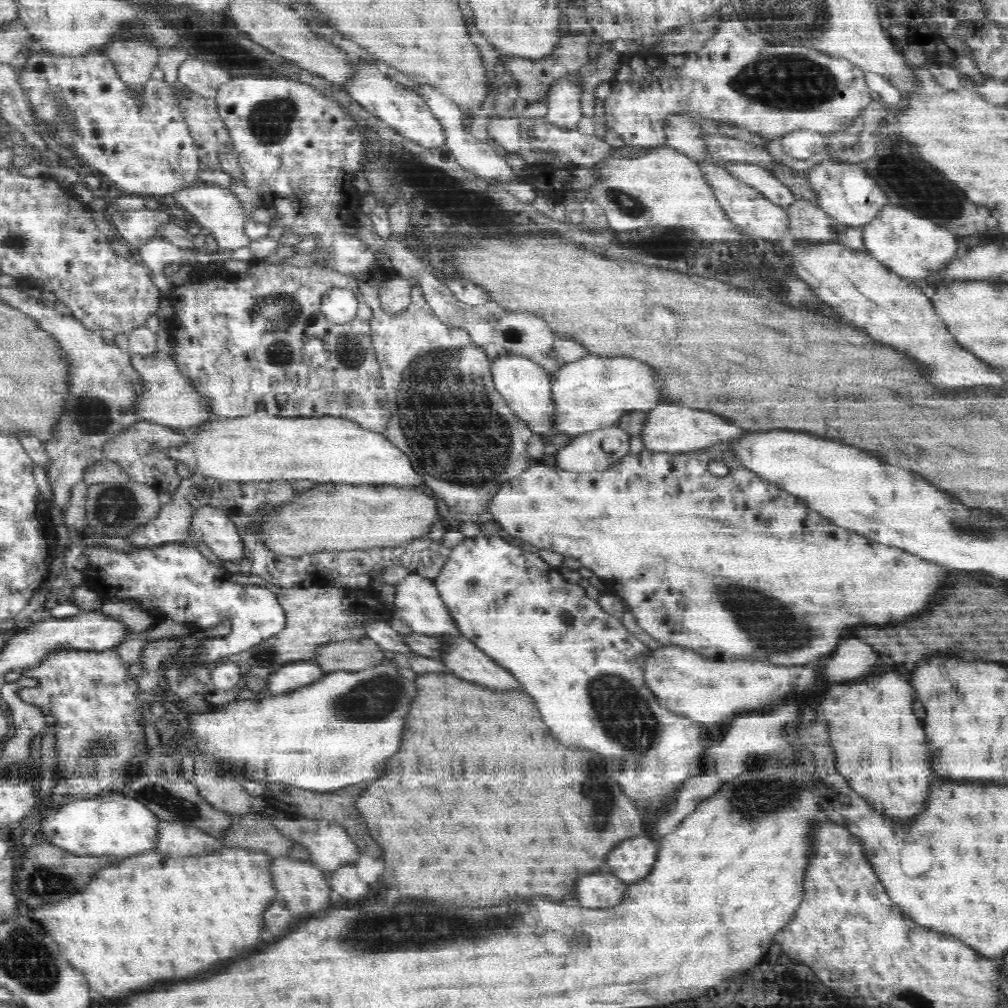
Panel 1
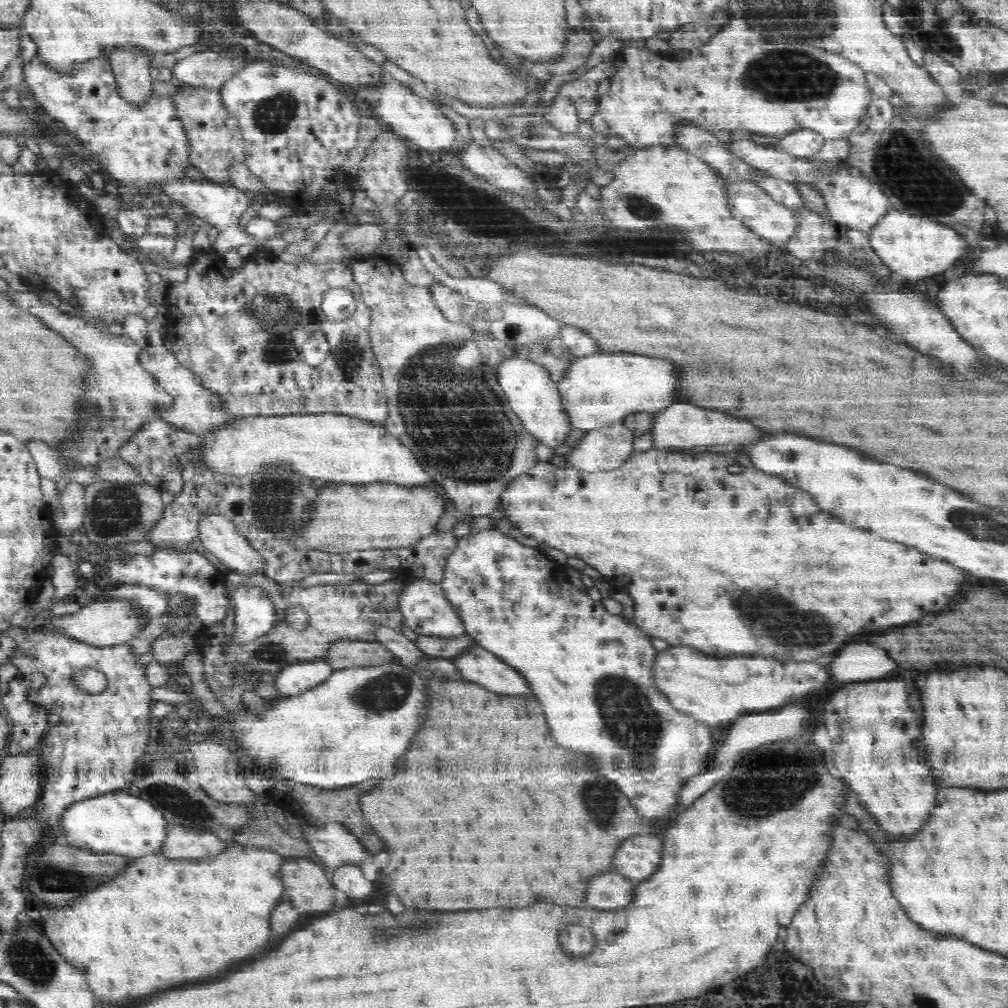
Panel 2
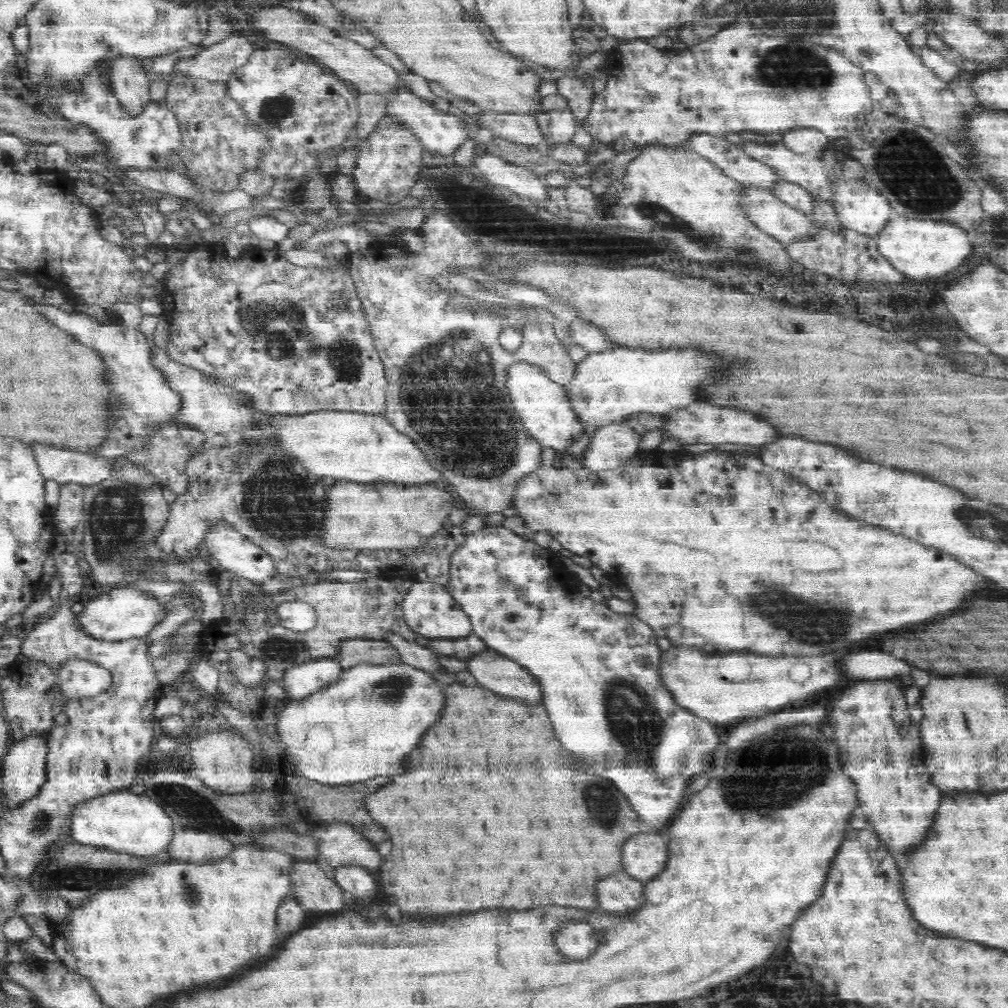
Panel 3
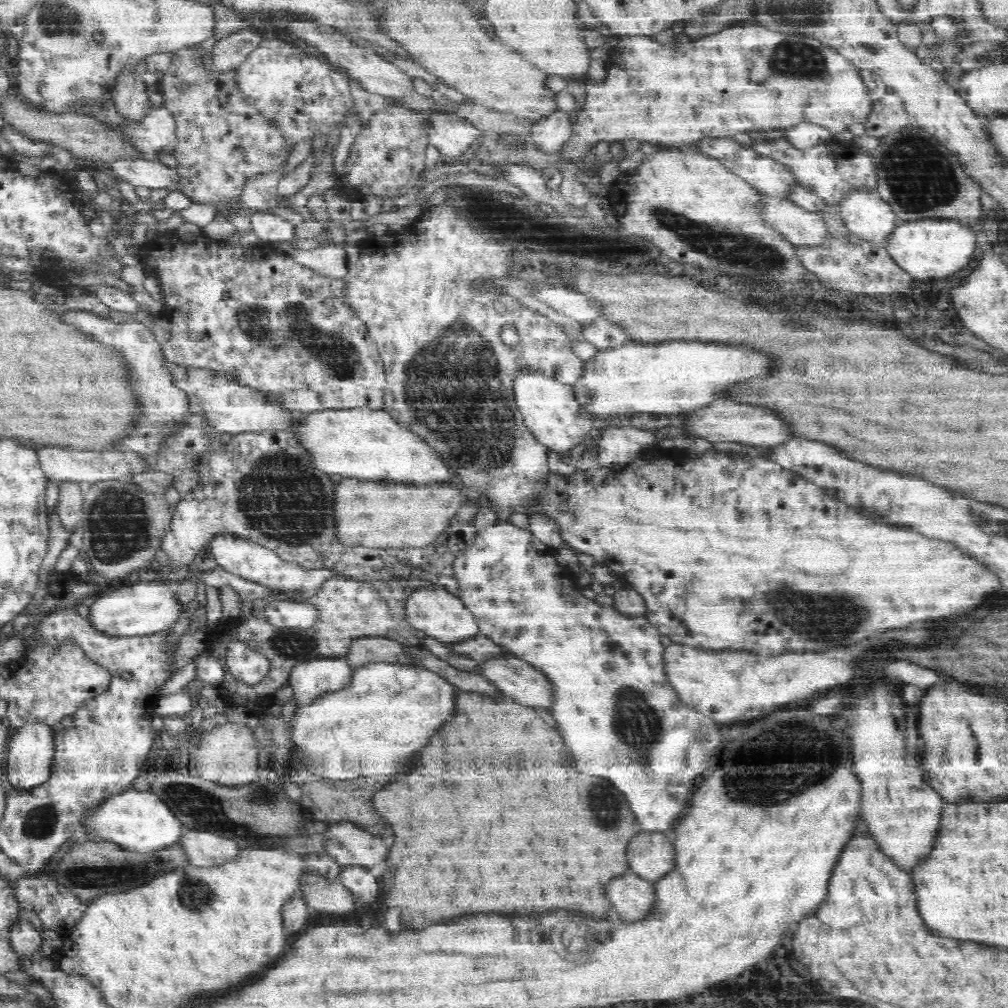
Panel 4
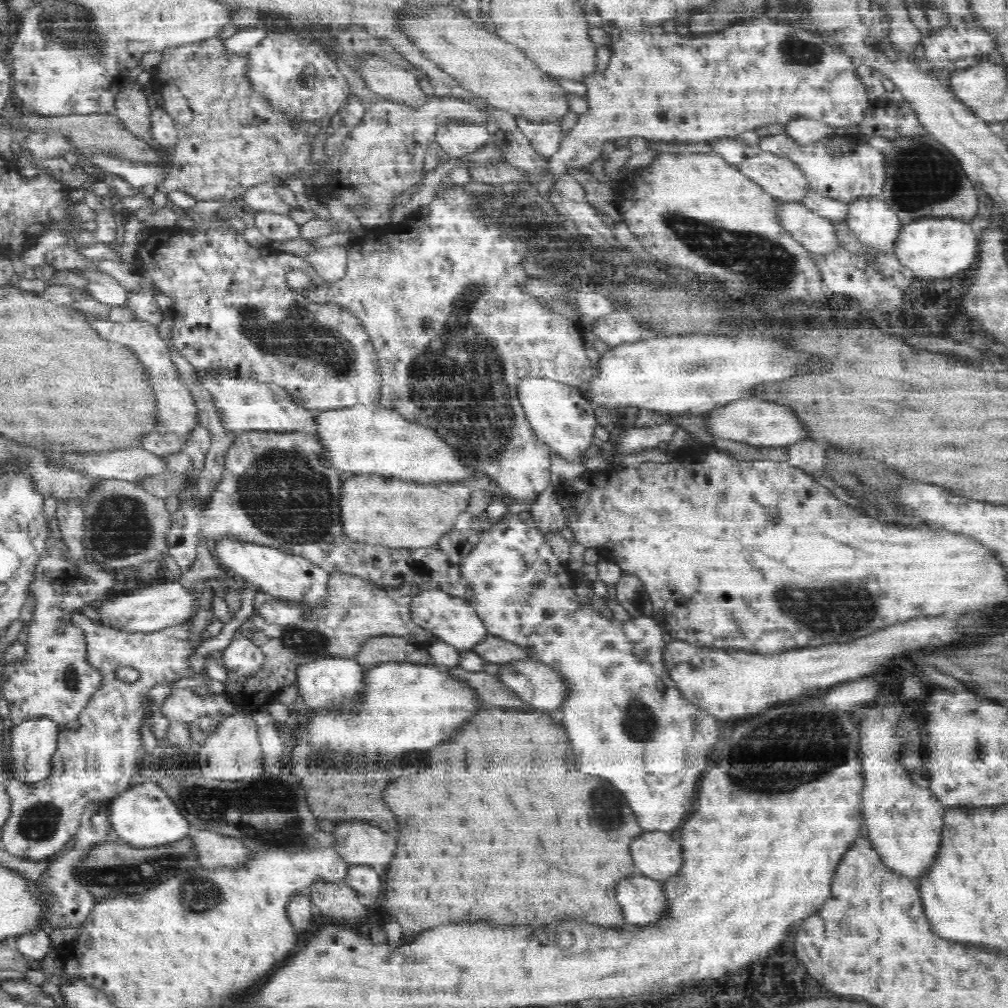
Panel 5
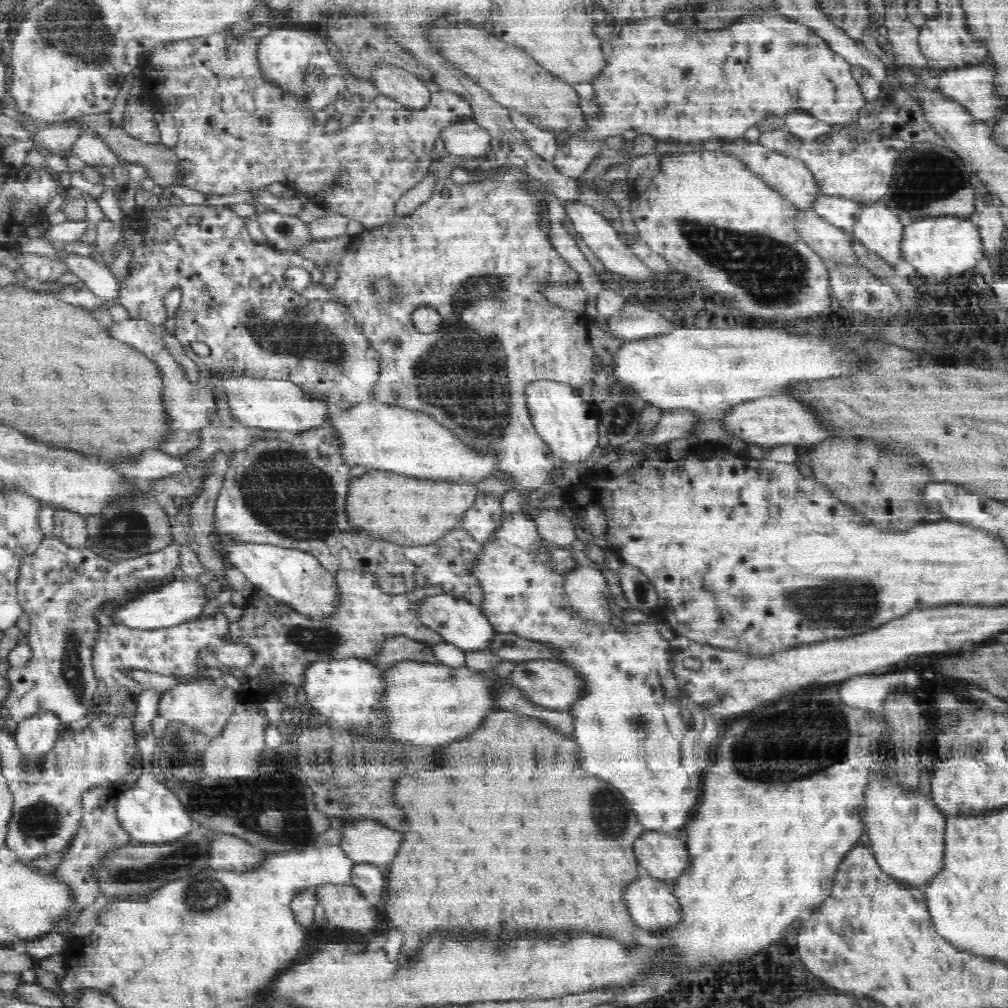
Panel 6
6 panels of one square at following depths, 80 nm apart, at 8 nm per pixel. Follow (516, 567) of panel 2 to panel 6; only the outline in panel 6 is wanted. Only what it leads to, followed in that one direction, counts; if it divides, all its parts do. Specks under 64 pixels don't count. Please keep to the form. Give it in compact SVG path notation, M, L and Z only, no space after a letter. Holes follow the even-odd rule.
M516 511L505 518L498 534L500 541L485 545L485 555L476 570L481 585L485 587L485 605L480 608L497 632L514 632L532 640L551 642L561 650L563 657L558 660L573 663L585 671L589 677L589 693L570 708L575 716L574 739L578 743L582 769L586 770L588 758L594 758L596 774L594 770L586 772L616 786L647 830L662 830L665 833L679 830L693 818L692 812L696 812L694 806L702 794L702 774L712 762L710 758L714 758L710 756L710 746L718 740L718 724L712 722L712 713L689 699L678 684L673 671L670 643L660 635L653 614L644 622L630 625L627 631L600 627L588 629L584 623L570 617L565 609L567 601L562 595L565 574L550 572L546 565L539 564L539 560L534 561L526 550L526 546L534 542L536 532L534 519L522 511Z

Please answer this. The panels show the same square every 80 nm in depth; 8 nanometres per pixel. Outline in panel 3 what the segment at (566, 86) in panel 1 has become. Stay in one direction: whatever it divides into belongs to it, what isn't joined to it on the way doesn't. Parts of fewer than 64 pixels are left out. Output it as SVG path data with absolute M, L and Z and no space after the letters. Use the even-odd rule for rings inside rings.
M568 108L545 112L538 117L537 124L546 148L571 142L578 129L578 121Z

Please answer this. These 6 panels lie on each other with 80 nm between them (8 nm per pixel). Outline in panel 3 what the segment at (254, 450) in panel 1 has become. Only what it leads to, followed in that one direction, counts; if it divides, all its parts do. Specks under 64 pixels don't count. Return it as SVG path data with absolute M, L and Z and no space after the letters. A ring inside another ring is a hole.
M325 410L305 415L277 417L266 427L244 433L252 437L277 434L281 447L293 454L304 467L318 476L334 476L352 482L387 482L406 486L441 483L440 474L420 450L384 414L357 410Z

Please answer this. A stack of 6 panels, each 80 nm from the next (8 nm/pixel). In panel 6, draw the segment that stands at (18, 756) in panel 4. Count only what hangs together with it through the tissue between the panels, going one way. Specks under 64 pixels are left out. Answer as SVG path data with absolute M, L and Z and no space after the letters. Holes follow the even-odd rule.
M40 710L17 724L13 734L22 752L36 764L40 754L44 754L54 744L62 729L63 720L53 710Z

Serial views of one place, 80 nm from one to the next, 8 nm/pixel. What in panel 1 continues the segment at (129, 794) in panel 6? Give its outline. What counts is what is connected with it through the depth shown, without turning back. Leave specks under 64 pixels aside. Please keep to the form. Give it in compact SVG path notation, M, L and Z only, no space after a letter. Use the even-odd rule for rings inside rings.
M124 794L102 796L70 802L58 812L46 810L42 823L37 827L39 839L65 848L74 854L114 854L114 856L137 857L154 851L160 840L162 820L142 802Z

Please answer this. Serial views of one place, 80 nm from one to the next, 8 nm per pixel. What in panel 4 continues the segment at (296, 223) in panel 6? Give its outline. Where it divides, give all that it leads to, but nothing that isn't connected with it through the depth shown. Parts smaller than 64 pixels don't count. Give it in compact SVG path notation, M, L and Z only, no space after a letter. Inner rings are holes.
M256 211L250 215L251 225L255 234L262 241L282 242L282 240L294 240L296 226L270 211Z

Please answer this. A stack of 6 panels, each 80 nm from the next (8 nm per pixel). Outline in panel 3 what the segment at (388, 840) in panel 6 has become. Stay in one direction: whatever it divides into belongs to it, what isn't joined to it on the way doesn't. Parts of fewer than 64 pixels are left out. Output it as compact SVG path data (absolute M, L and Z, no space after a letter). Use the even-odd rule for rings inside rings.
M348 823L321 825L314 834L319 839L321 860L338 869L339 867L376 868L382 862L382 856L376 848L376 842L366 838L355 826Z

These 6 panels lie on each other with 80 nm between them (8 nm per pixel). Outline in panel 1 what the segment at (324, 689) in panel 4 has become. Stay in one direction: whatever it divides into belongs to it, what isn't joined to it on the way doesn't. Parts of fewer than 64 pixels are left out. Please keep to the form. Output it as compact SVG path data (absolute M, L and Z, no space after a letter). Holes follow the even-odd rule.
M315 660L290 662L270 674L268 692L270 695L290 694L321 681L326 673Z

